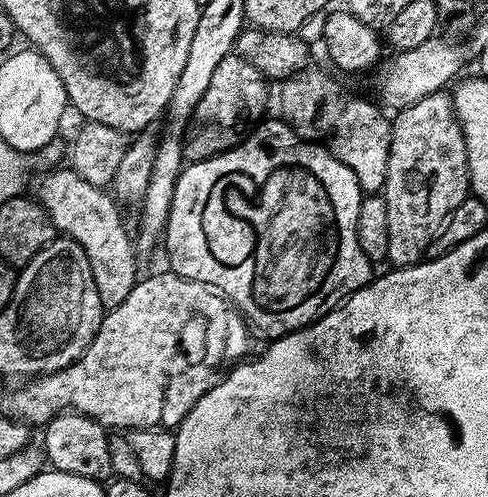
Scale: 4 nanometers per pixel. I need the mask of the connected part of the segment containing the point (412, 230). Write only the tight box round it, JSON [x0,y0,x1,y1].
[380,90,472,268]

